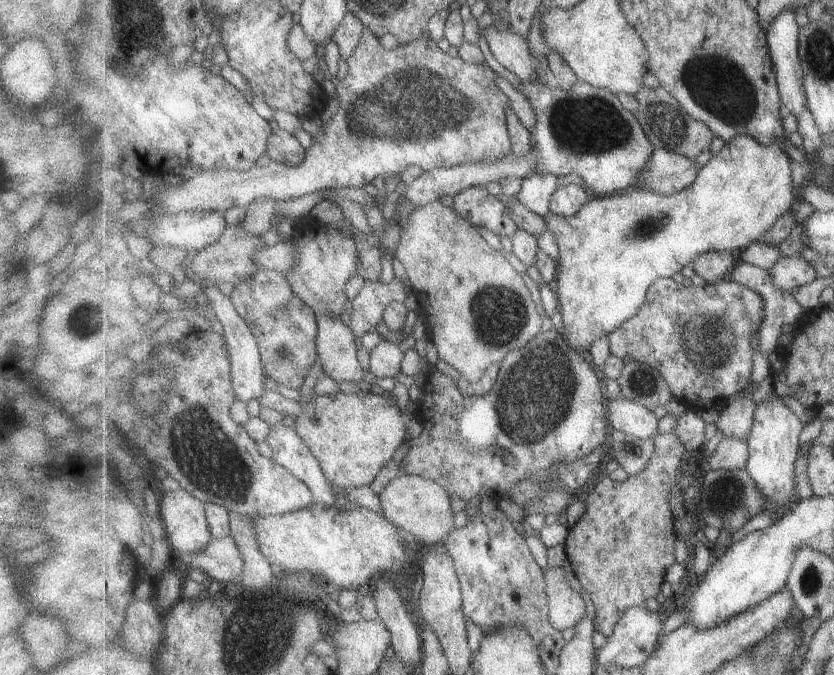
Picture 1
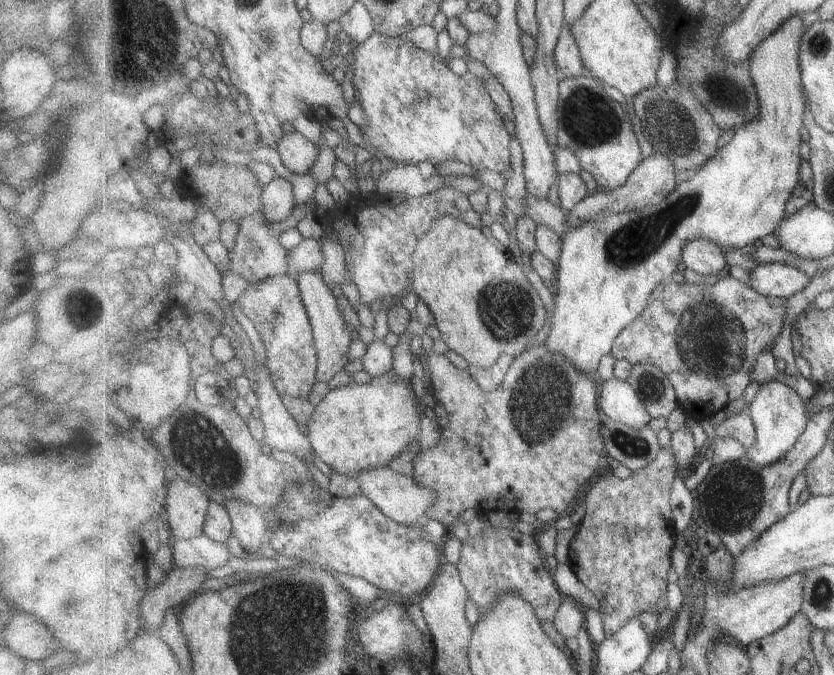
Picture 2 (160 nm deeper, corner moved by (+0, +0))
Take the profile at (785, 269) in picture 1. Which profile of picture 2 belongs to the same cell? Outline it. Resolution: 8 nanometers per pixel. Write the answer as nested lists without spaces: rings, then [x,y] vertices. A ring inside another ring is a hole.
[[[779,262],[761,264],[753,269],[748,286],[764,296],[789,299],[810,283],[811,278],[801,268]]]

